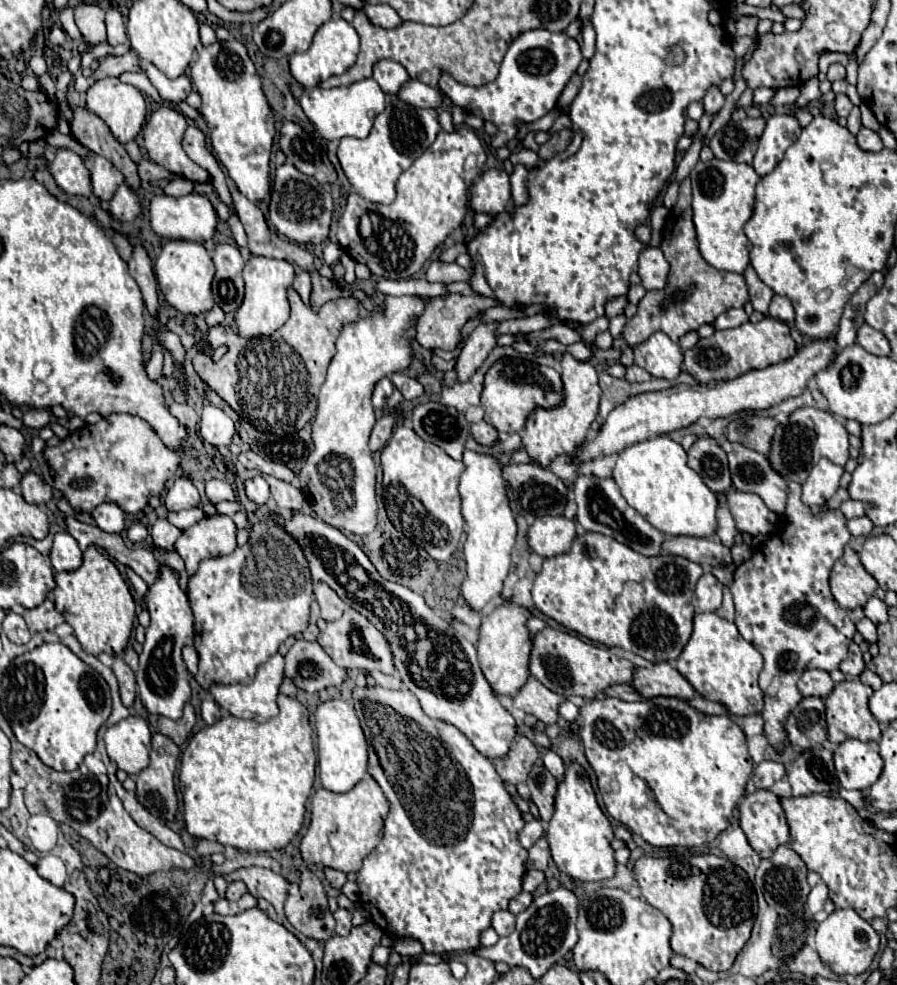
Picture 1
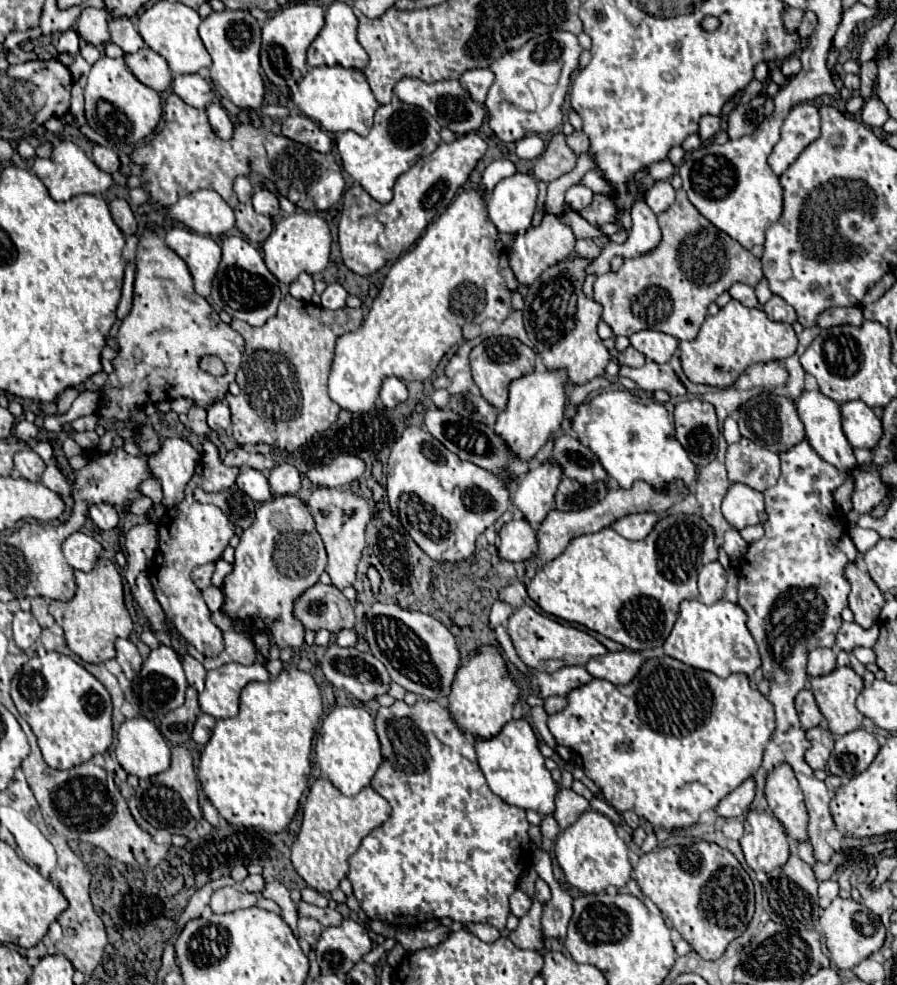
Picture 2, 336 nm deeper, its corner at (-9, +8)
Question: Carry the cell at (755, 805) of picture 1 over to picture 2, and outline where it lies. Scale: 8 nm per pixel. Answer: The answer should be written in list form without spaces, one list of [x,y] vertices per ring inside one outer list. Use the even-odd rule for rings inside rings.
[[[750,810],[744,820],[744,836],[740,840],[746,862],[752,870],[770,872],[778,866],[784,866],[790,850],[788,850],[788,834],[768,810],[756,812]]]

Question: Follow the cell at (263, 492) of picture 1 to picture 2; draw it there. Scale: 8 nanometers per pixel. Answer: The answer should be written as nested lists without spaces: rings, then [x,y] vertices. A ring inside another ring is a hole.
[[[242,470],[236,478],[236,484],[242,492],[246,492],[256,502],[268,502],[272,500],[268,478],[260,470]]]

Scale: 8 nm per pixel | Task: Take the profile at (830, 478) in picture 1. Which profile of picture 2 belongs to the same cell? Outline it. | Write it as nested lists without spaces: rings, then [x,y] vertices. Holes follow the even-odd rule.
[[[804,390],[802,396],[798,398],[798,414],[800,414],[800,420],[804,422],[806,426],[806,440],[810,442],[810,446],[816,450],[816,454],[836,466],[838,470],[842,472],[850,472],[854,470],[856,466],[856,458],[854,458],[854,452],[852,452],[852,446],[848,444],[844,432],[842,432],[842,426],[840,426],[840,404],[834,402],[832,398],[824,396],[820,390]]]

